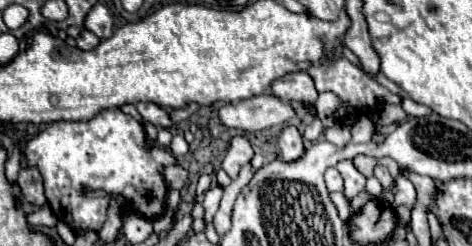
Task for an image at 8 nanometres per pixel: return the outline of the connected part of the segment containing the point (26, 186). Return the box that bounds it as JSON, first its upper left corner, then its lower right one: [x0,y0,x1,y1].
[17,167,47,205]

